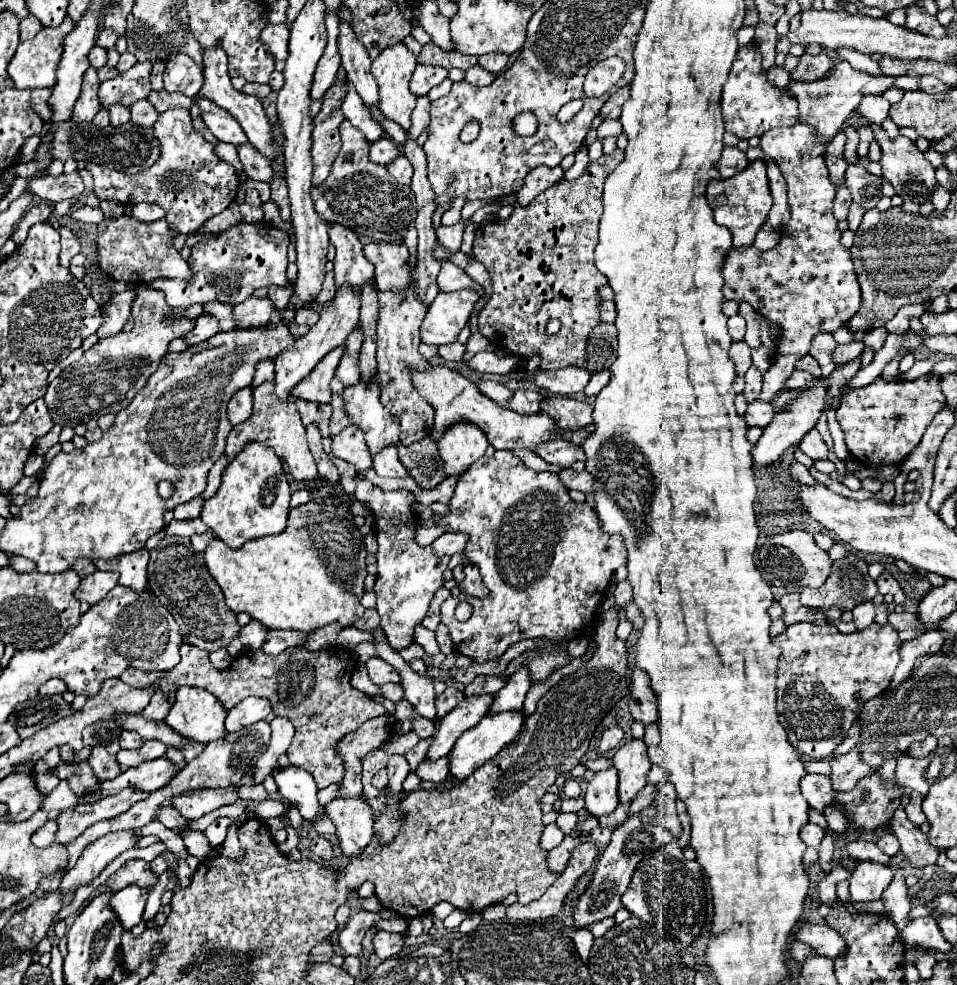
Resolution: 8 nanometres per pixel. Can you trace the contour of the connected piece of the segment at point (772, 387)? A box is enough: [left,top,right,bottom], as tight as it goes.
[723,124,861,402]

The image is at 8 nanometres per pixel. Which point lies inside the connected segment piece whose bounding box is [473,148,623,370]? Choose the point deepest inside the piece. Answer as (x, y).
(540, 259)

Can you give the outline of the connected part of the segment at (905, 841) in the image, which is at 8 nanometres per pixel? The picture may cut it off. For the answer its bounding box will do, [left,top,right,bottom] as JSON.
[889,808,939,870]

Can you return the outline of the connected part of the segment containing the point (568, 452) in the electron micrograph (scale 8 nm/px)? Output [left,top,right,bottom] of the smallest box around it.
[533,440,585,468]

